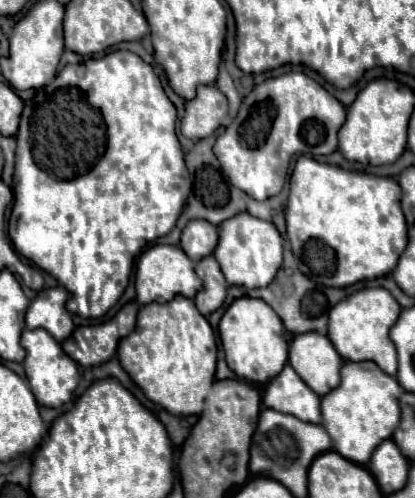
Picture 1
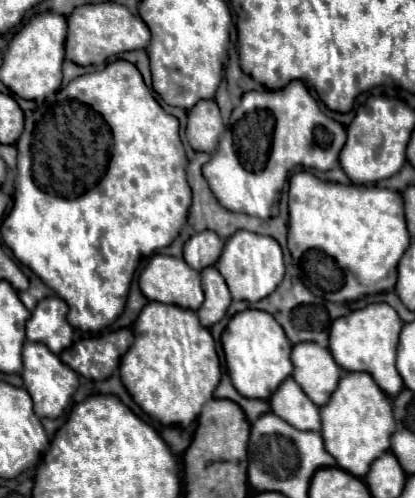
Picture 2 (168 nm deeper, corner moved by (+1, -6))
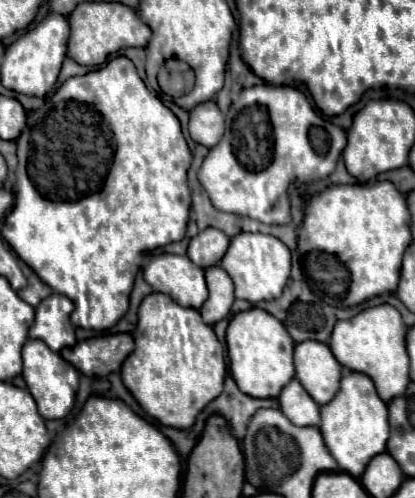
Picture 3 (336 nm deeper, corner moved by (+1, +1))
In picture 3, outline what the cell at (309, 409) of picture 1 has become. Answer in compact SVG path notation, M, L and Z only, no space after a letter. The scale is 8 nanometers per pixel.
M291 379L291 383L283 389L279 395L281 411L285 417L299 427L309 427L309 425L319 425L319 405L311 401L309 393L299 385L297 379Z

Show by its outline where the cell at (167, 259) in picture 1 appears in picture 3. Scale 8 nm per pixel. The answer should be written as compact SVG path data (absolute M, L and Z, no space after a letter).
M157 255L143 269L145 281L183 307L199 309L207 299L203 269L191 265L187 255Z

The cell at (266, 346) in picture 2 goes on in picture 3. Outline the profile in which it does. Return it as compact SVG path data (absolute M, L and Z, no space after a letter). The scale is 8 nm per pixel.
M249 309L237 313L233 315L227 327L229 369L239 389L249 397L259 397L259 399L279 397L283 385L287 385L287 381L291 381L295 375L293 349L295 343L291 341L283 323L263 309Z

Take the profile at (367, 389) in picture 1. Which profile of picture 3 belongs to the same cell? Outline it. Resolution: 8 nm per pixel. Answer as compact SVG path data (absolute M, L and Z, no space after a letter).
M345 373L341 379L339 393L321 407L321 433L329 453L339 463L341 471L351 473L351 477L359 479L367 461L379 455L387 447L389 437L389 421L387 421L387 403L383 403L375 391L373 381L363 373Z

